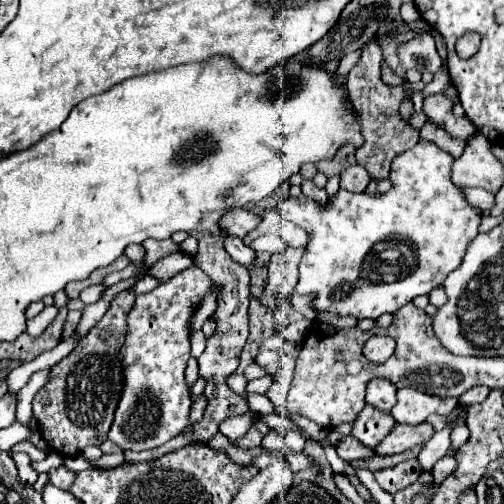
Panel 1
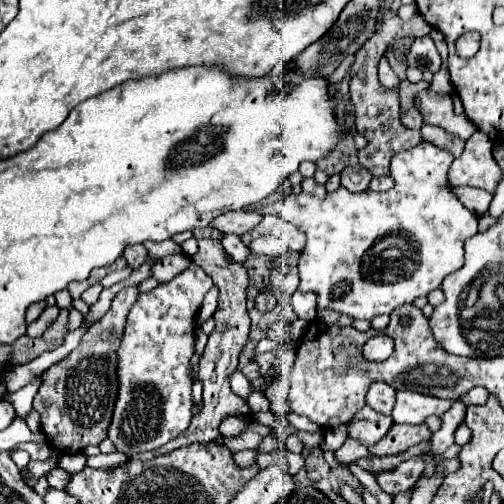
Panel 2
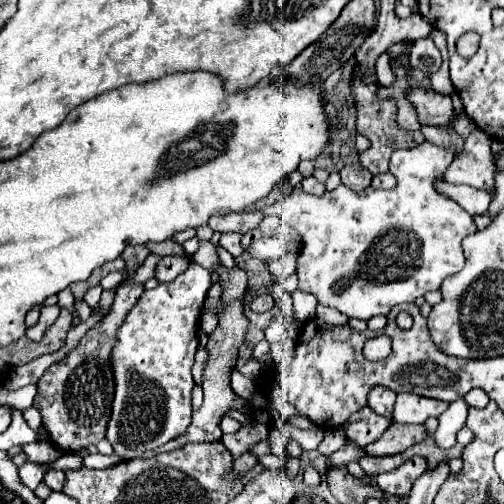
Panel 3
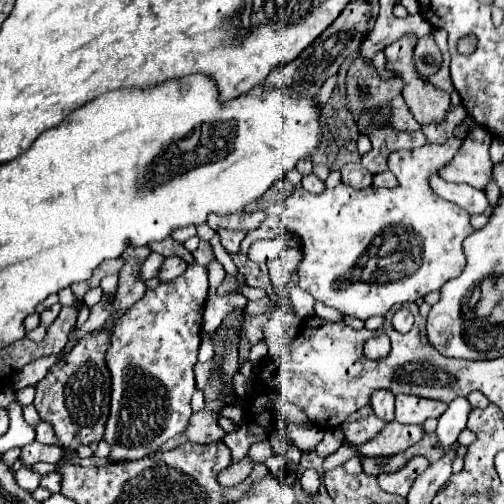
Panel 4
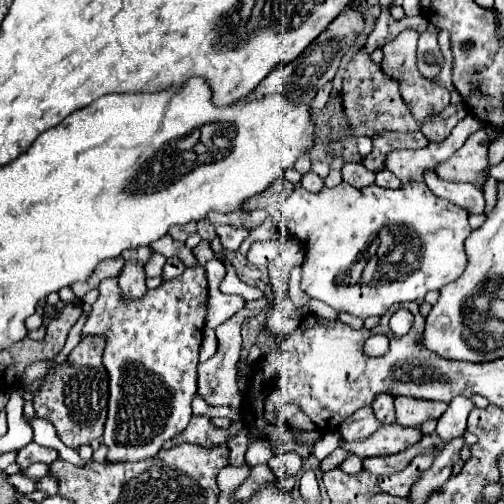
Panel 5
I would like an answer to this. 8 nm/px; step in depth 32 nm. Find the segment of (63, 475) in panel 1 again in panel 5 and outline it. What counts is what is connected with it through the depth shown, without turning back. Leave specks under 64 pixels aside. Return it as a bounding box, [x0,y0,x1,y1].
[36,476,58,496]

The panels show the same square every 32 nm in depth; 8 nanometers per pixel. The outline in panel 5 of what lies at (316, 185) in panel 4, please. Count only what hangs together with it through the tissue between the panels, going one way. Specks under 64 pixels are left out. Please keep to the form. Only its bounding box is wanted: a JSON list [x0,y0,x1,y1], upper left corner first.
[302,172,324,192]

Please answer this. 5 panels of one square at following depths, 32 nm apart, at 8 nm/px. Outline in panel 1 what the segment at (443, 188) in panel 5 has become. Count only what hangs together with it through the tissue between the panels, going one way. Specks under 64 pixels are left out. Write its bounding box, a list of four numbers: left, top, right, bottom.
[462,188,494,214]

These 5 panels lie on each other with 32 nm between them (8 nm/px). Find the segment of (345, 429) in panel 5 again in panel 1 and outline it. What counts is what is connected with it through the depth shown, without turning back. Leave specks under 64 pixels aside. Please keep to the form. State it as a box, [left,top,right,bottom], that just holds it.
[350,404,396,448]

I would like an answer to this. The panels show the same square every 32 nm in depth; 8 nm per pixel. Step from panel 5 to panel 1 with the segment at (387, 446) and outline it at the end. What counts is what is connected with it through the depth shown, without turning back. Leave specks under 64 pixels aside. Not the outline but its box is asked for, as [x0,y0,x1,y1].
[372,422,434,456]

